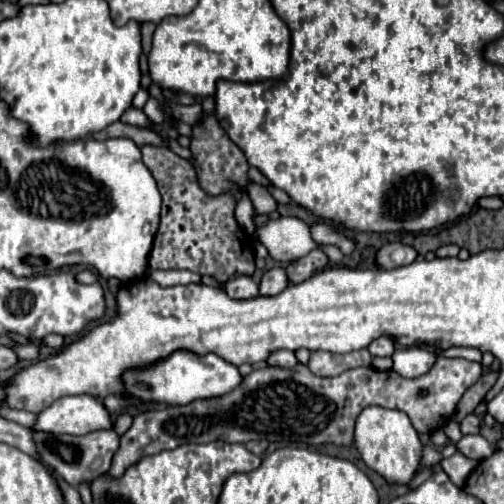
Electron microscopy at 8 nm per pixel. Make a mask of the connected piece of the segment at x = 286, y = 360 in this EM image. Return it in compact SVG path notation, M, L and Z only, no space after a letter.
M278 349L274 353L270 353L270 357L266 359L268 365L276 365L276 367L294 367L296 357L294 357L294 351L286 351L286 349Z

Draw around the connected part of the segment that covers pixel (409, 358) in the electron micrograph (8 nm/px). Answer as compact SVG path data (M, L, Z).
M408 347L408 349L396 349L392 355L394 371L402 377L418 377L424 375L434 365L434 353L424 347Z

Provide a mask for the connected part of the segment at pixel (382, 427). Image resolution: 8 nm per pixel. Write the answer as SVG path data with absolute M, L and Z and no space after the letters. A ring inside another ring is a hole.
M378 405L366 407L356 419L354 445L362 455L362 461L370 469L380 473L388 483L408 483L416 475L420 455L422 455L422 443L410 419L406 419L406 413L402 411L386 409Z

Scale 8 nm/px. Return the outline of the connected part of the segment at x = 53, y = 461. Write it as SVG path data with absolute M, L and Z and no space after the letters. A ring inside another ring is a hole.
M112 429L92 431L86 435L46 435L46 433L34 433L34 441L38 445L38 451L42 455L42 461L50 465L56 475L60 475L70 485L78 485L82 481L92 481L100 475L104 475L110 469L112 457L120 447L120 437Z

